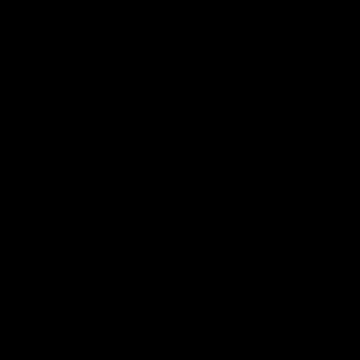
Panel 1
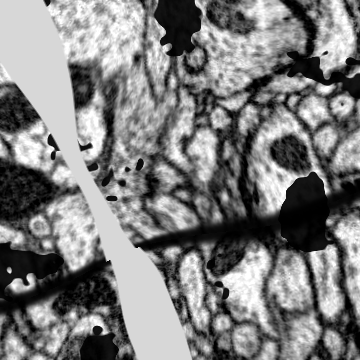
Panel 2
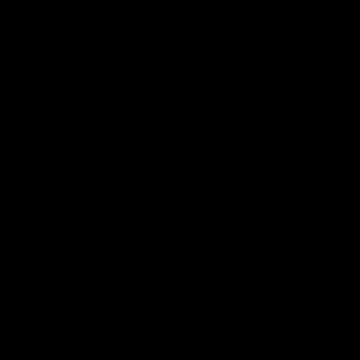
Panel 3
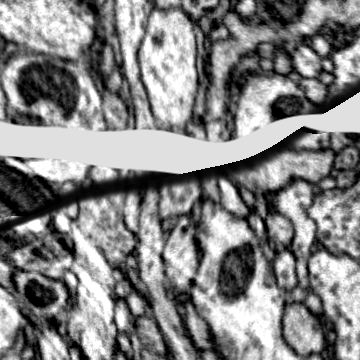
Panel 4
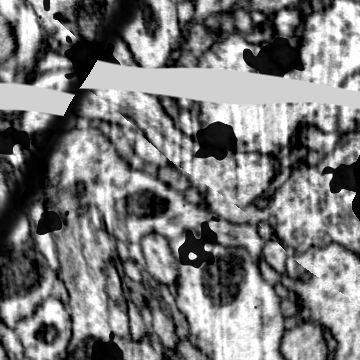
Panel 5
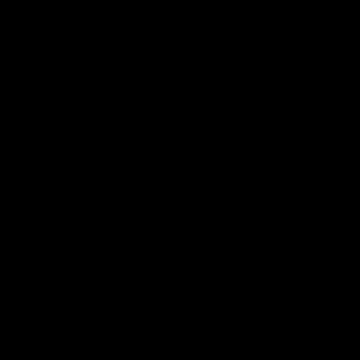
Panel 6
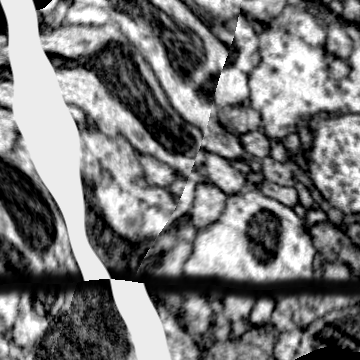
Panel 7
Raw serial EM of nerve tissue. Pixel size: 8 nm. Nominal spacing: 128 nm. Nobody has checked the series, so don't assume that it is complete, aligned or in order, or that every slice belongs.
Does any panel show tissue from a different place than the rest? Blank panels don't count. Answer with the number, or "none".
none

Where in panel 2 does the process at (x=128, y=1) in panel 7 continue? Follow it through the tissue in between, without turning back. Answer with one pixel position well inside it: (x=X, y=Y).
(x=183, y=122)

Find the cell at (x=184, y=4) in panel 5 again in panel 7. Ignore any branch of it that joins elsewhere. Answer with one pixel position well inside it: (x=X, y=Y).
(x=271, y=2)

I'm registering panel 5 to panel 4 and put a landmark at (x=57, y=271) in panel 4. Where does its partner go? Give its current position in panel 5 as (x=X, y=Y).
(x=45, y=300)

